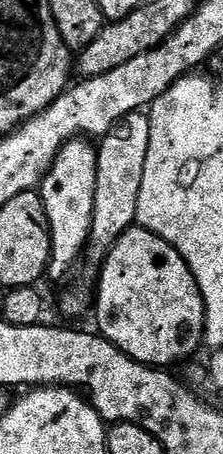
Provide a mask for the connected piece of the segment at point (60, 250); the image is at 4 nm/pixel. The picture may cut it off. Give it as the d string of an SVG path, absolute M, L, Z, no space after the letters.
M75 137L68 140L54 156L50 172L40 184L40 194L50 226L49 278L64 278L77 265L78 259L80 263L83 258L92 229L97 172L98 153L95 144L89 138Z

